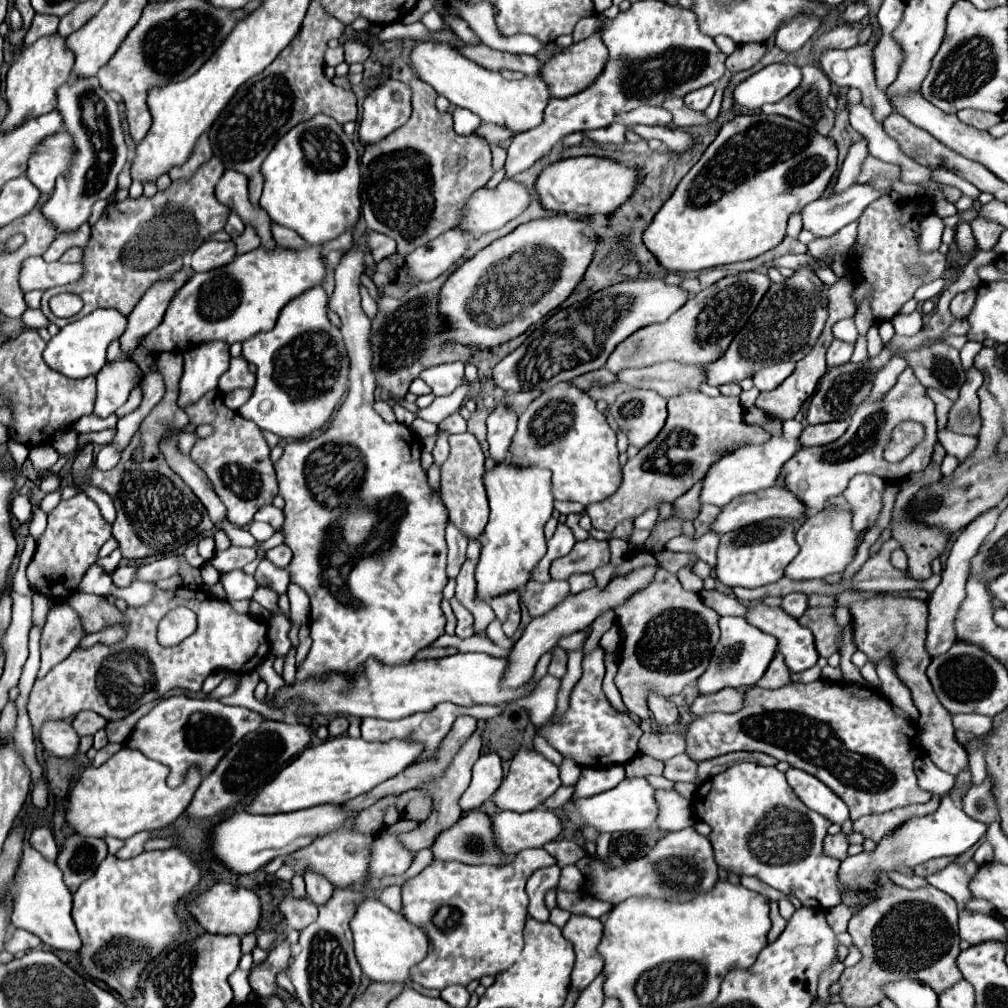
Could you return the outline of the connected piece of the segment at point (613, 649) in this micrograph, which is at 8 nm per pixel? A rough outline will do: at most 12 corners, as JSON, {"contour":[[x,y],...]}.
{"contour":[[615,624],[601,638],[601,648],[617,654],[623,630]]}

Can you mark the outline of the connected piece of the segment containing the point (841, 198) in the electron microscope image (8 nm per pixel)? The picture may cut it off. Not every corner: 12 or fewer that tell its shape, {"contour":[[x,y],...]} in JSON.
{"contour":[[855,184],[803,208],[803,228],[833,236],[889,192]]}

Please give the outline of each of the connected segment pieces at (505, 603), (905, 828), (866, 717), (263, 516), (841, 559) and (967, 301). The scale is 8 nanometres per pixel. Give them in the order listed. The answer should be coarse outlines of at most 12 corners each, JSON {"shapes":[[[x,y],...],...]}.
{"shapes":[[[505,600],[496,618],[509,638],[521,622],[519,600]],[[949,798],[873,852],[841,862],[839,880],[875,900],[879,872],[961,856],[985,834]],[[753,686],[697,716],[693,762],[763,752],[851,820],[931,798],[917,728],[871,688]],[[273,504],[257,510],[255,520],[279,530],[283,512]],[[833,504],[797,530],[785,576],[841,574],[859,534],[851,508]],[[975,288],[957,294],[949,306],[953,318],[965,318],[973,308]]]}

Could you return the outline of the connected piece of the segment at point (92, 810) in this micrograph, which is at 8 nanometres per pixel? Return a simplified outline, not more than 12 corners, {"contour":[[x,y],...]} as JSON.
{"contour":[[121,748],[83,770],[67,824],[127,840],[173,824],[203,776]]}

